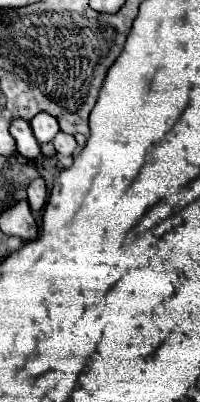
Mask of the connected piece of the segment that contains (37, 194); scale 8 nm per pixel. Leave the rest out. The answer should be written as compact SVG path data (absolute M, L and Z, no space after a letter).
M34 179L28 187L28 203L30 203L30 209L32 211L40 211L44 205L46 205L46 183L44 179Z

